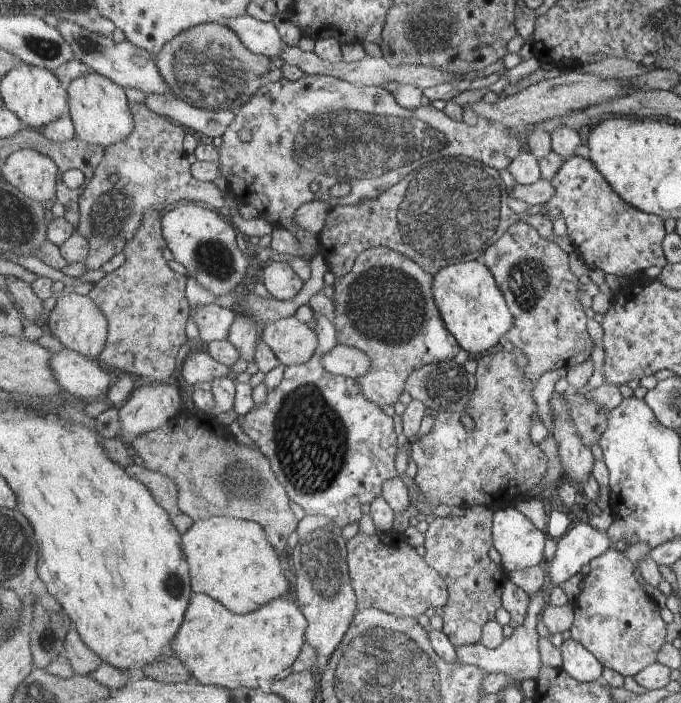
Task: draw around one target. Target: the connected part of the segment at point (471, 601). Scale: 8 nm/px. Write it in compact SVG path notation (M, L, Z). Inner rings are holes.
M474 506L462 517L438 517L424 534L424 559L445 579L449 589L443 630L456 647L481 643L485 624L495 621L495 612L504 606L504 586L509 578L504 567L489 558L489 550L494 547L494 511L488 506Z

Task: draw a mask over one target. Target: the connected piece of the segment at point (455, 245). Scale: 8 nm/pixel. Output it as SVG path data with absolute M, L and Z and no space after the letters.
M444 156L439 160L433 162L426 161L418 167L418 169L413 170L414 172L411 176L404 178L401 182L398 182L395 186L392 186L391 189L386 190L383 194L380 194L377 198L365 198L357 204L341 204L334 207L331 213L329 213L329 218L325 222L324 229L318 234L319 241L321 244L320 253L325 258L326 264L328 265L328 270L332 271L336 277L345 276L353 270L353 267L356 265L357 259L363 254L366 250L370 248L384 246L394 251L400 252L409 258L412 258L427 272L430 272L432 275L436 275L446 266L453 263L460 262L469 262L469 258L476 259L484 256L485 251L489 250L494 242L497 242L512 224L515 224L519 221L519 214L513 212L513 194L507 192L505 186L505 178L501 178L501 170L493 168L493 166L487 166L485 163L478 161L475 158L469 158L468 156Z

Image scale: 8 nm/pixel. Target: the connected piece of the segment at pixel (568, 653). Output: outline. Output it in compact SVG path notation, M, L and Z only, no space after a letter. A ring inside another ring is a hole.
M570 638L564 641L562 646L564 665L562 666L573 678L579 682L595 682L602 680L604 663L596 654L587 650L581 642Z

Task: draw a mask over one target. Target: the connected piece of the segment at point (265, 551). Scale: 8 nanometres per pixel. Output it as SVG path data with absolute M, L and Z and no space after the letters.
M214 516L196 520L182 538L193 593L208 594L237 614L255 612L278 598L293 597L293 587L281 564L280 552L258 522Z

